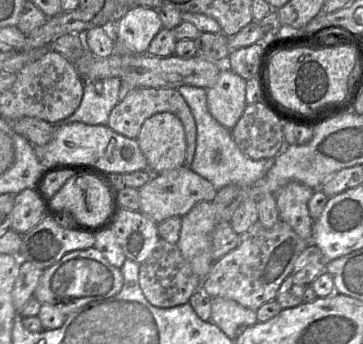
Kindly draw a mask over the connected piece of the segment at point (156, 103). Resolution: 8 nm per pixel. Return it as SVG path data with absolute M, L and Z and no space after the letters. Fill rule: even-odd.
M151 87L133 88L111 110L107 126L111 128L113 131L123 136L136 139L143 122L150 116L161 112L173 113L182 122L186 137L186 159L184 165L190 167L196 149L196 122L187 102L182 97L182 95L177 91L177 89Z

